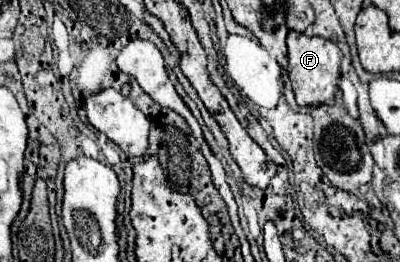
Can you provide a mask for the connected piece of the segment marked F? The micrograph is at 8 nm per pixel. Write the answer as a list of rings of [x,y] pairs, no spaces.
[[[288,31],[288,73],[290,81],[296,93],[296,103],[300,107],[304,105],[332,105],[336,95],[336,83],[340,79],[340,61],[342,53],[340,49],[324,37],[306,37],[298,31]]]

